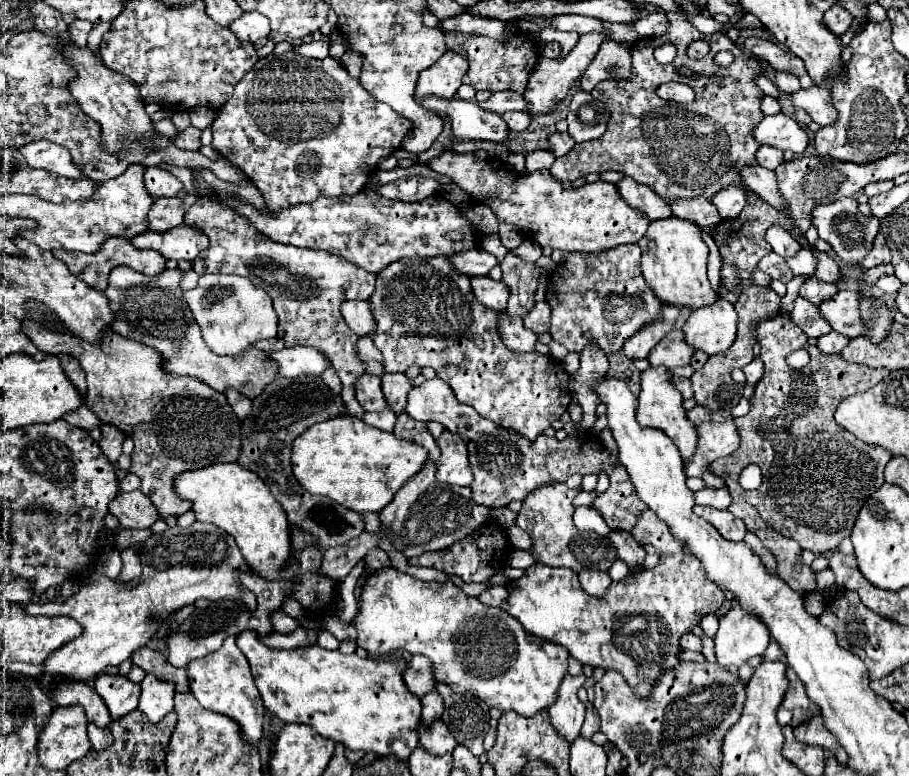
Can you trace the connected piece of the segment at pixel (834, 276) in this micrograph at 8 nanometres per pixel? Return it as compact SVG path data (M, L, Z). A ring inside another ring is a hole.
M812 246L814 254L818 256L818 272L816 272L816 278L820 278L822 282L836 282L840 278L840 270L838 270L838 264L834 262L834 258L830 258L828 254L824 252L818 252L814 246Z

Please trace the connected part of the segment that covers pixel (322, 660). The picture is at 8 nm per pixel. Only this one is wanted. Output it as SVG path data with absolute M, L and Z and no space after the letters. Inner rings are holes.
M254 630L238 634L236 646L248 658L264 706L282 722L306 724L314 728L322 738L340 742L350 750L376 752L378 756L396 754L400 760L408 760L410 752L418 746L418 724L422 704L420 698L410 696L410 692L406 692L406 684L402 684L402 668L406 668L406 662L402 658L360 658L356 654L342 654L338 650L330 652L320 648L318 644L294 650L276 650L264 646L258 640L258 632Z

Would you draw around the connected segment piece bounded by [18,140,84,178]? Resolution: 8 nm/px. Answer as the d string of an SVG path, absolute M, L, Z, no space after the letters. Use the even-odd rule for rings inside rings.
M36 140L36 142L20 146L18 152L26 158L26 162L32 168L42 168L58 176L70 176L70 178L84 176L82 172L78 172L78 168L74 168L74 162L70 160L70 152L66 152L66 148L54 142Z

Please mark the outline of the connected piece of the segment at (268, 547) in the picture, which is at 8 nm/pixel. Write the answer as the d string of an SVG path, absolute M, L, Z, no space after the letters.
M212 464L208 468L188 470L174 478L174 492L182 500L192 502L192 512L198 522L210 522L230 532L236 538L240 552L244 554L246 562L254 568L254 572L268 580L282 580L282 578L298 578L300 584L294 588L292 596L298 600L306 610L318 612L328 606L336 594L336 582L328 580L318 572L318 564L322 554L318 548L304 548L298 556L290 552L290 524L286 520L286 512L274 500L272 492L266 484L254 476L254 472L242 468L240 464Z

